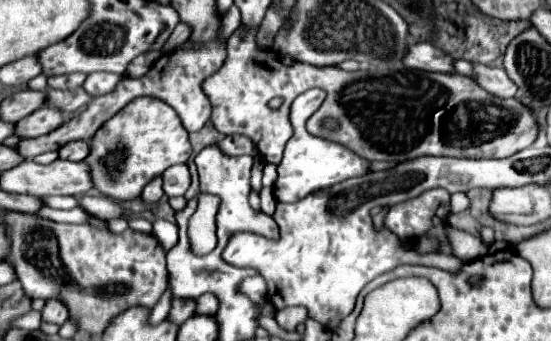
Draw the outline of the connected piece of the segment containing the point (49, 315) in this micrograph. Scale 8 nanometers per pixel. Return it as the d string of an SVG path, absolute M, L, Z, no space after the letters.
M56 299L46 301L44 311L42 311L42 321L54 323L54 325L62 325L66 319L68 319L68 309L66 309L66 305L62 305L62 303L56 301Z

